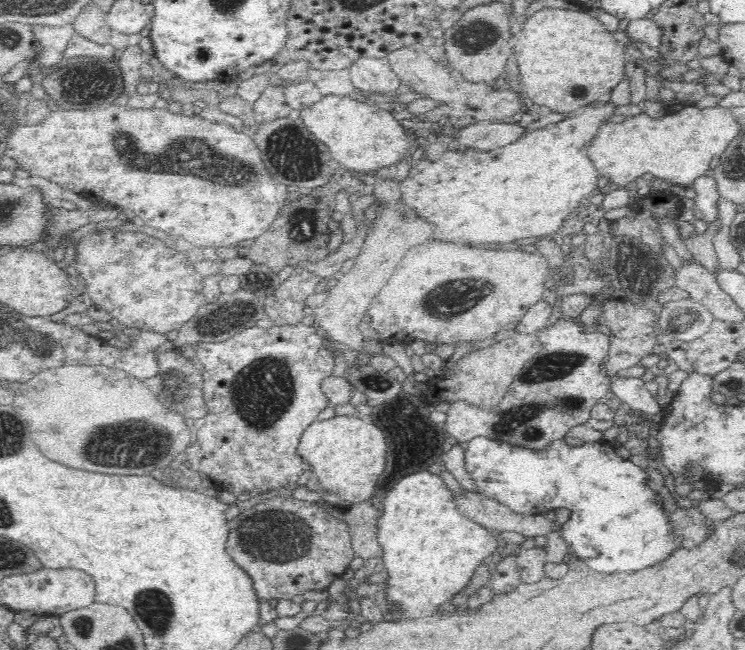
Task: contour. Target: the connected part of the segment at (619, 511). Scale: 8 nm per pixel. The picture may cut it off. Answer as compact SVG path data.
M475 436L466 441L466 448L464 449L464 464L466 472L470 474L470 478L474 480L476 488L480 490L482 495L498 500L498 502L506 504L506 506L509 506L516 512L522 512L524 514L544 514L546 510L568 508L570 514L568 514L568 520L560 526L560 536L562 536L562 540L564 540L568 547L570 547L569 551L571 556L579 558L580 560L581 558L588 560L588 562L586 562L588 566L590 566L592 562L596 562L598 566L606 566L606 562L612 562L612 558L614 558L614 554L616 554L616 556L618 556L618 566L616 566L614 570L626 570L626 568L628 568L628 570L640 570L640 568L652 567L652 564L660 563L664 558L669 558L668 556L658 556L658 554L668 554L668 552L670 552L670 546L660 546L660 544L676 542L676 534L674 534L674 528L670 526L670 520L668 520L668 514L666 512L666 504L669 502L666 502L666 498L658 492L658 488L654 488L654 486L658 486L658 484L654 482L654 474L651 473L650 469L642 468L642 466L634 464L632 460L626 460L626 458L618 456L608 441L582 441L582 444L573 446L568 445L564 438L560 438L550 442L550 444L547 444L544 448L535 451L534 449L511 445L507 442L492 440L485 436Z

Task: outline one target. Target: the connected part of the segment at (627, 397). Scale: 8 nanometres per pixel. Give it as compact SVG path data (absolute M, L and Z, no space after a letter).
M623 374L612 379L609 390L623 403L624 408L641 411L646 416L655 416L663 407L660 404L652 404L655 398L648 393L645 383L641 378Z

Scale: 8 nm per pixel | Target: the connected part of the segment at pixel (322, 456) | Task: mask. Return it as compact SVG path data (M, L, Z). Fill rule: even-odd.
M358 415L316 420L300 435L296 452L312 469L312 476L323 490L330 490L334 498L342 496L346 502L371 500L378 477L386 464L386 436L374 423ZM312 428L312 430L308 430Z

